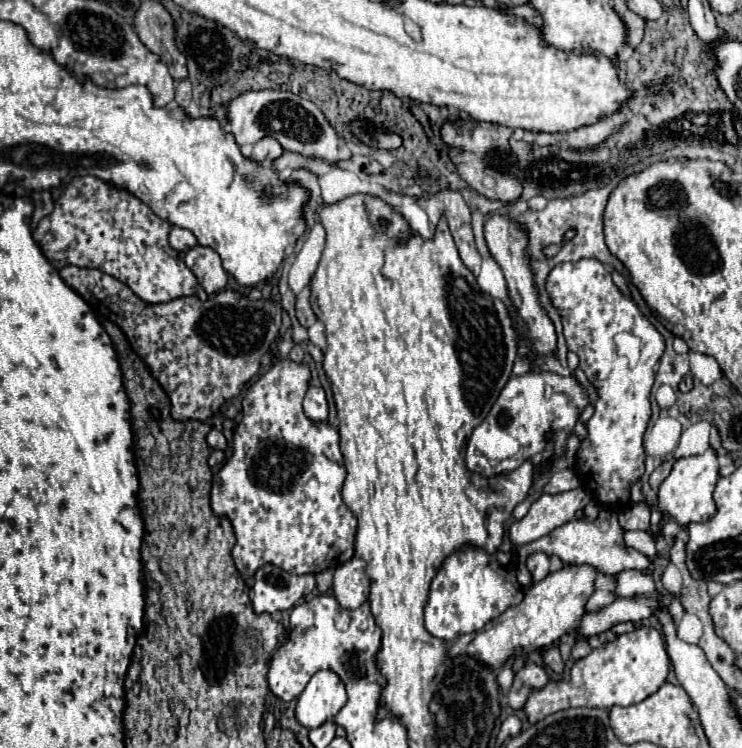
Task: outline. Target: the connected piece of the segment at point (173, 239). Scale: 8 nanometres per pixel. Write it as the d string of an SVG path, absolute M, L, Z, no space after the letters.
M173 227L171 233L169 233L169 243L175 251L181 251L181 253L187 253L189 249L193 249L197 245L197 239L191 231L187 229L181 229L181 227Z

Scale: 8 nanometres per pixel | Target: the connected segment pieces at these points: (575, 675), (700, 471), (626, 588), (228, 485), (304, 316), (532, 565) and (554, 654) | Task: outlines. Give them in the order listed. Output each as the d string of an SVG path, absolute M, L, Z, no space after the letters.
M641 627L633 633L619 635L613 643L593 649L591 655L577 661L569 671L569 683L547 683L545 689L533 691L525 703L525 713L531 723L569 707L599 707L611 709L613 705L633 705L653 695L669 675L669 655L665 637L653 627Z
M709 449L697 457L679 459L673 465L671 475L659 487L657 507L659 507L659 513L663 515L663 519L659 521L659 533L667 521L677 523L683 531L687 531L687 527L691 523L709 521L717 513L717 505L713 501L713 489L715 489L717 479L719 479L719 465L717 465L717 457L715 457L713 449Z
M623 571L617 579L617 597L629 597L629 595L653 595L655 583L649 575L641 575L639 571Z
M281 359L247 389L243 397L243 419L233 433L227 461L213 479L211 509L217 517L231 521L237 537L233 559L241 577L247 581L267 563L293 575L305 575L335 569L353 557L357 519L341 497L347 471L339 451L339 433L327 423L313 423L303 415L301 403L309 381L311 369L307 365Z
M305 287L303 293L297 297L297 319L305 329L309 329L315 323L315 313L309 305L309 287Z
M541 551L531 553L527 557L527 569L531 571L531 575L533 575L535 581L545 579L549 575L549 557L545 553L541 553Z
M553 645L553 647L547 647L543 651L543 661L547 663L547 667L551 667L555 673L563 675L565 673L565 665L561 661L561 655L559 655L559 649Z

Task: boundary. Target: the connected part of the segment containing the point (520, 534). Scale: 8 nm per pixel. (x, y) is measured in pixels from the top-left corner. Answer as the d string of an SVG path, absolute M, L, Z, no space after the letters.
M573 489L557 495L543 493L535 503L533 509L509 527L509 541L513 545L525 545L549 535L553 529L561 527L563 523L575 517L575 511L587 505L585 489Z

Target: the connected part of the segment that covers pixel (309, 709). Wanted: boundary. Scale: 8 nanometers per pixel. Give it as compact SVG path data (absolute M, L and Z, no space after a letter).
M319 671L311 677L303 693L299 695L295 717L307 729L317 729L325 721L333 719L345 705L347 693L343 683L331 671Z

